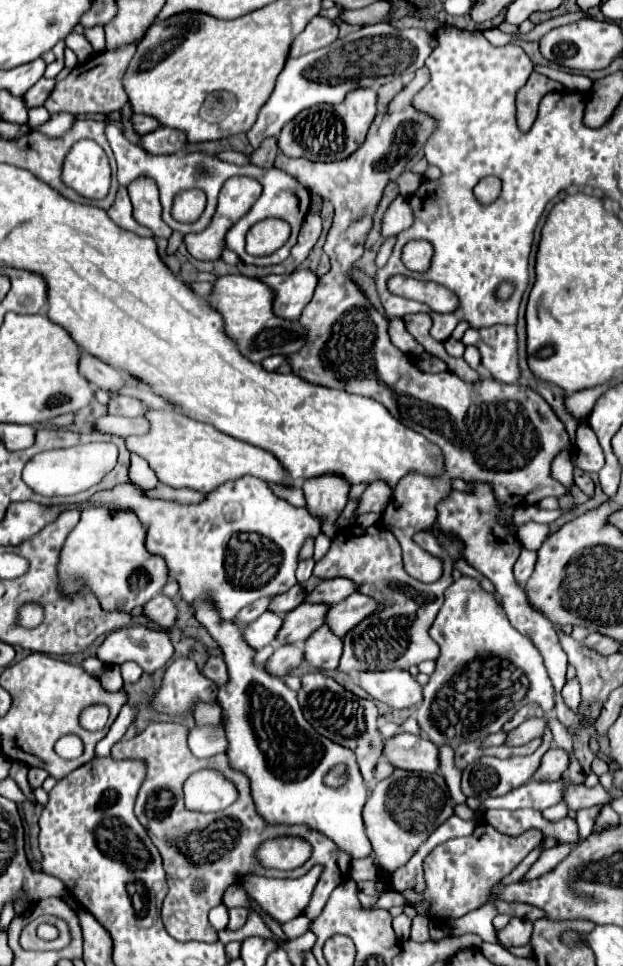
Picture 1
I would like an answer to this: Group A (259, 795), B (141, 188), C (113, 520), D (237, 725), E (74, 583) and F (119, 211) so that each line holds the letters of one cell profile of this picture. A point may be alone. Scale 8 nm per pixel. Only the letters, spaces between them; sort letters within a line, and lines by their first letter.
A D
B
C E
F

